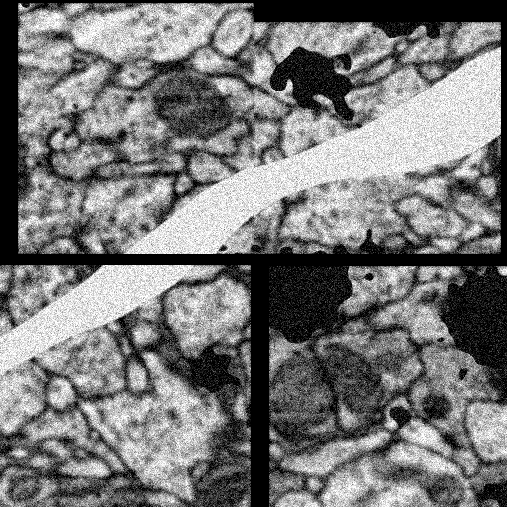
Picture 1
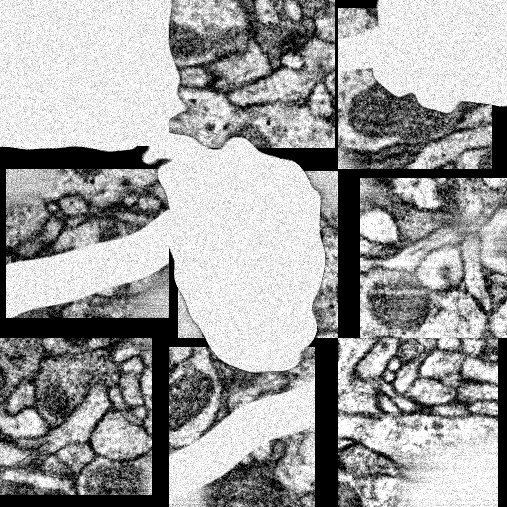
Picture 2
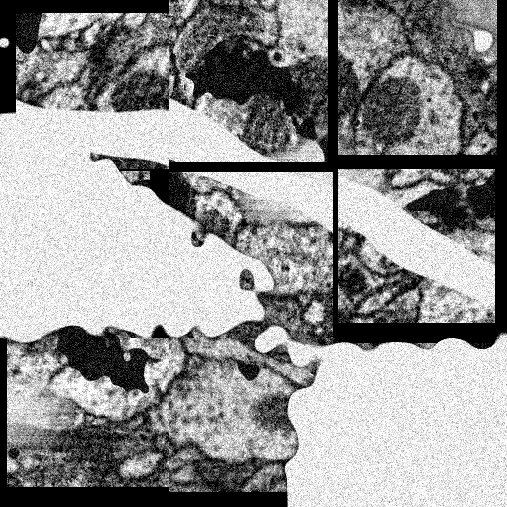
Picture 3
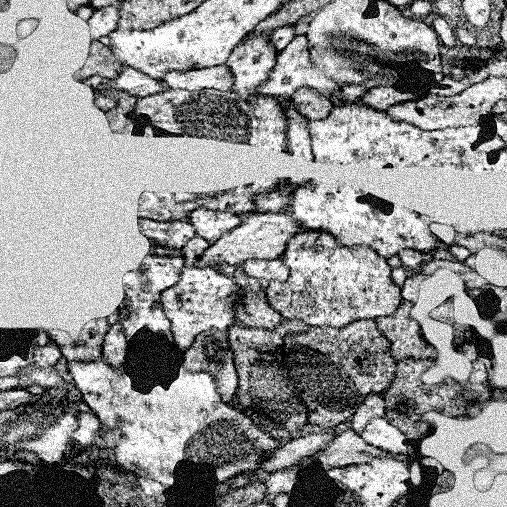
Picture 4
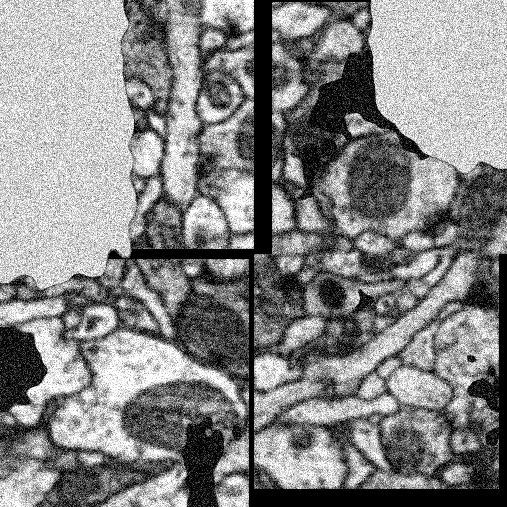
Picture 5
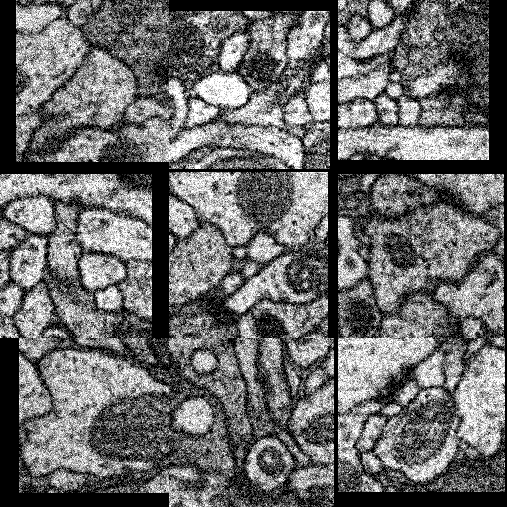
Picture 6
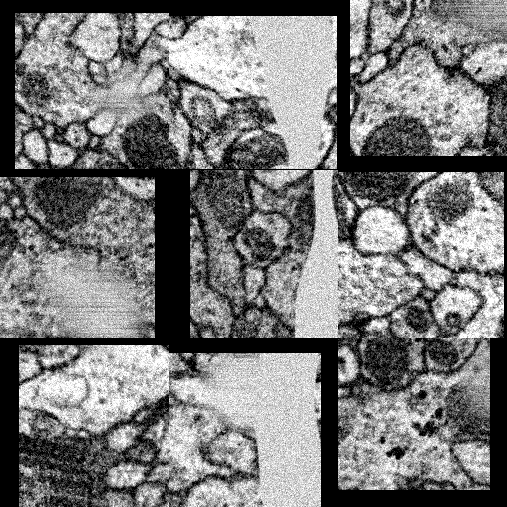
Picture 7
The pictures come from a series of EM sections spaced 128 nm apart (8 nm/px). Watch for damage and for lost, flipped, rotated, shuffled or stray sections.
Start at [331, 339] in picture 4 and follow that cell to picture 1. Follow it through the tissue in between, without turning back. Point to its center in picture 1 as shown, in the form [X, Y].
[364, 368]

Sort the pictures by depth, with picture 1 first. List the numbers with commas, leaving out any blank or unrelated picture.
1, 4, 2, 6, 5, 3, 7

